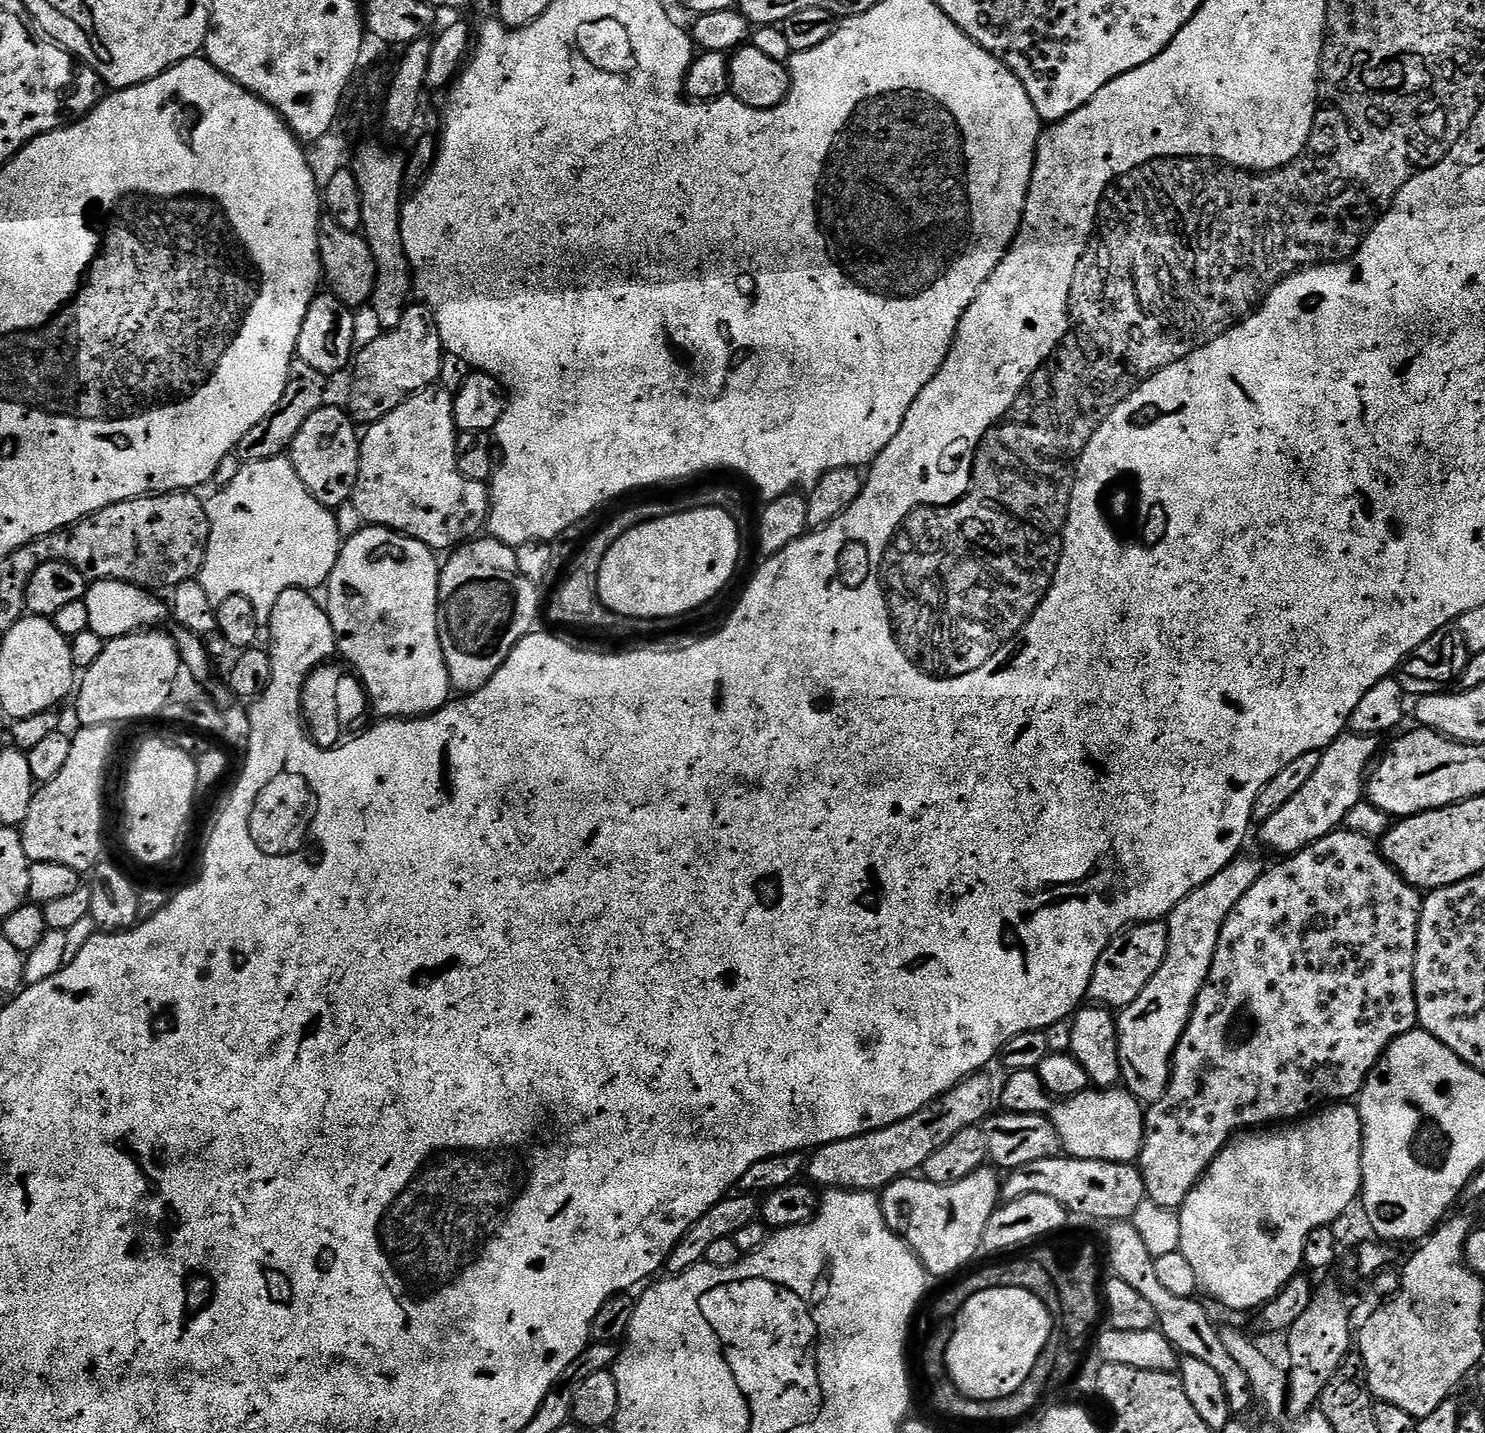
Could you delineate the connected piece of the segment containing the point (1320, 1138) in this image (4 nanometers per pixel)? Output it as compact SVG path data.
M1348 1102L1333 1103L1307 1118L1289 1123L1287 1126L1276 1126L1271 1130L1244 1130L1233 1135L1232 1139L1224 1145L1223 1150L1212 1160L1212 1165L1209 1166L1206 1175L1197 1182L1196 1187L1192 1189L1190 1195L1178 1209L1182 1226L1179 1252L1186 1258L1186 1262L1190 1262L1191 1268L1194 1269L1194 1278L1198 1278L1202 1292L1213 1296L1222 1307L1233 1308L1236 1312L1250 1311L1249 1313L1251 1313L1270 1303L1304 1268L1304 1247L1310 1230L1328 1226L1343 1212L1349 1211L1355 1200L1357 1203L1362 1192L1363 1157L1364 1127L1360 1121L1360 1109Z

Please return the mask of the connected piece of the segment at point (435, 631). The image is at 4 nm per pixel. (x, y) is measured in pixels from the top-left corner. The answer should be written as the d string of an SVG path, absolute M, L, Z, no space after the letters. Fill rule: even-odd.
M365 526L358 534L347 537L340 545L338 562L330 574L326 585L328 600L326 599L326 611L330 622L334 626L336 635L336 647L339 655L345 656L352 663L351 671L355 673L367 693L370 701L371 711L377 712L380 718L423 718L432 712L437 712L443 708L453 695L454 689L452 679L446 666L446 658L442 654L442 642L440 641L440 629L442 627L442 609L440 607L440 570L441 561L437 553L428 548L422 542L418 542L409 536L403 536L400 532L394 532L390 528L377 528L375 526Z

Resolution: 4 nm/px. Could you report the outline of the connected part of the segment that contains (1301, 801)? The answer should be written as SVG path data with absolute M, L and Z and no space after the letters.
M1348 730L1329 748L1323 749L1314 778L1310 778L1310 782L1306 782L1306 786L1302 786L1302 790L1298 790L1298 794L1294 794L1294 798L1282 806L1282 810L1277 810L1259 825L1261 842L1287 858L1337 831L1343 825L1346 814L1365 799L1370 769L1382 752L1380 743L1377 737Z

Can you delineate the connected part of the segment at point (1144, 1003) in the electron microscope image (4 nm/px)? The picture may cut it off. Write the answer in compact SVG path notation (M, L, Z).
M1247 854L1241 855L1231 864L1226 865L1218 874L1214 874L1214 878L1206 881L1201 888L1192 891L1166 917L1168 926L1166 958L1162 962L1158 974L1154 974L1154 978L1150 978L1146 990L1142 990L1142 994L1138 998L1134 998L1130 1007L1123 1009L1118 1016L1122 1076L1126 1081L1127 1091L1145 1105L1150 1106L1155 1100L1162 1099L1166 1094L1168 1081L1172 1078L1172 1056L1176 1053L1178 1042L1184 1036L1188 1021L1192 1018L1192 1008L1196 1005L1198 994L1202 990L1210 966L1214 962L1214 954L1218 946L1218 938L1222 934L1222 926L1226 922L1230 910L1234 910L1234 906L1238 906L1242 894L1246 894L1246 890L1250 890L1250 886L1254 886L1254 882L1258 882L1261 875L1262 867L1260 868L1259 862Z

